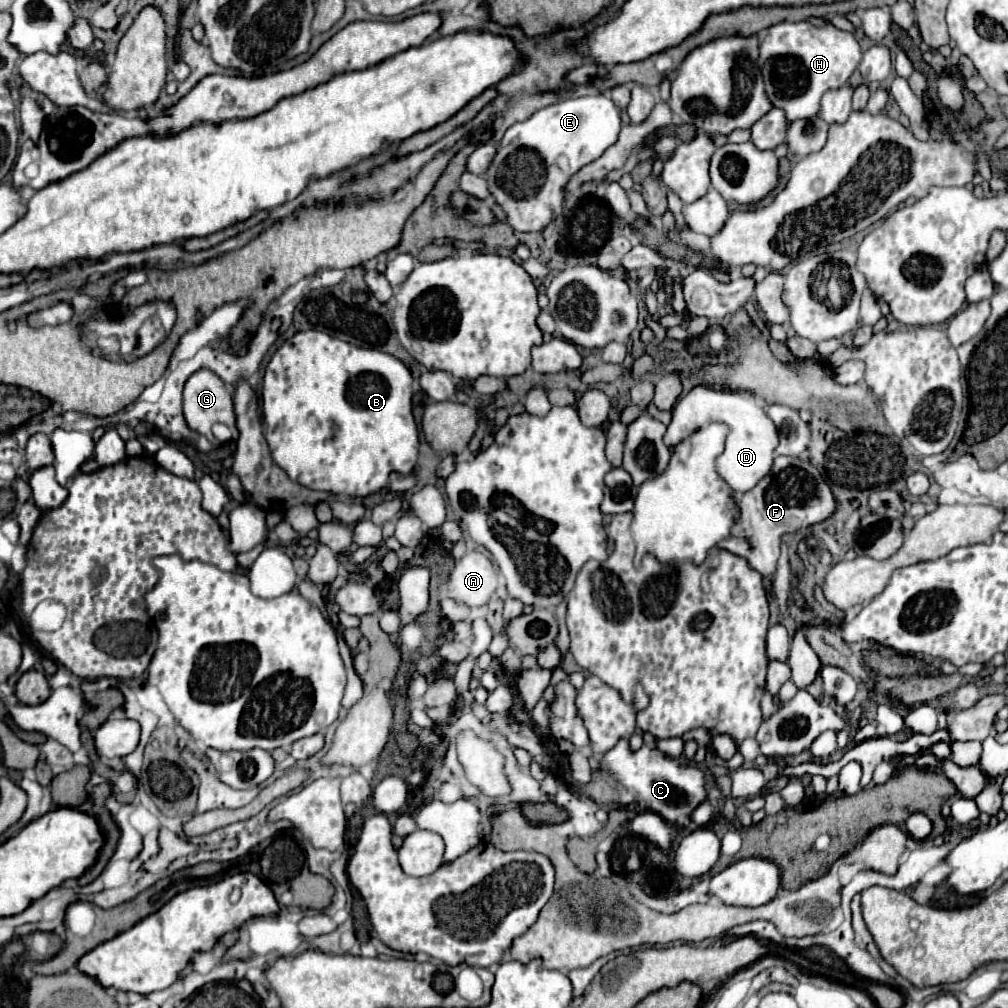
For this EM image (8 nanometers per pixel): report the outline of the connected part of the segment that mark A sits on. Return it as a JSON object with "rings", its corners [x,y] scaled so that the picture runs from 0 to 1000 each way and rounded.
{"rings":[[[474,547],[462,549],[442,576],[442,592],[462,602],[480,602],[494,582],[494,570],[488,557]]]}

